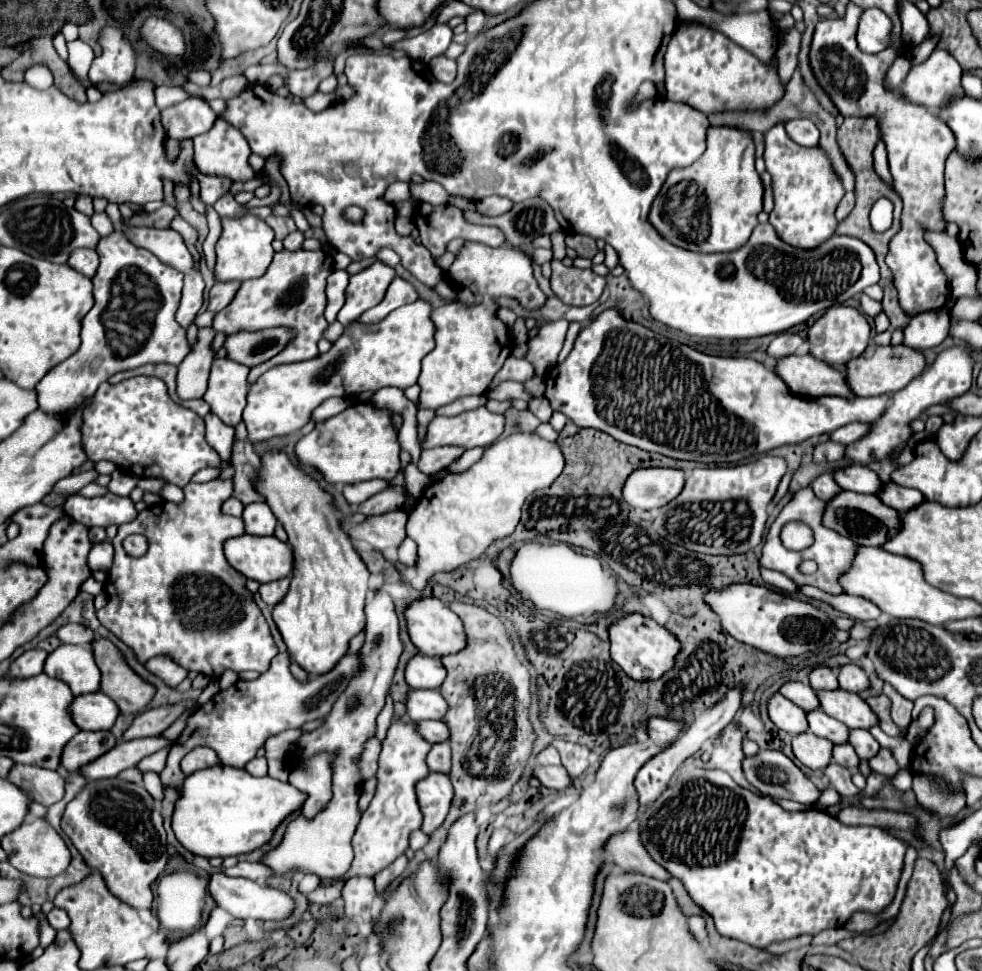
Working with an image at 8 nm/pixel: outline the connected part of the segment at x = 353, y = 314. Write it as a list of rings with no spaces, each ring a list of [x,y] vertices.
[[[374,262],[366,270],[350,276],[350,284],[346,288],[346,302],[338,312],[338,322],[348,326],[358,320],[366,310],[378,306],[394,280],[394,268]]]

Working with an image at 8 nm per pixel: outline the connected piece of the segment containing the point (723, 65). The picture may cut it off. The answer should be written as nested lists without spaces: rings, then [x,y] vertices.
[[[680,24],[672,34],[666,54],[666,98],[688,102],[704,114],[722,110],[770,110],[784,98],[786,86],[778,76],[778,58],[774,54],[770,64],[764,64],[746,48],[734,44],[724,34],[708,30],[702,24]]]

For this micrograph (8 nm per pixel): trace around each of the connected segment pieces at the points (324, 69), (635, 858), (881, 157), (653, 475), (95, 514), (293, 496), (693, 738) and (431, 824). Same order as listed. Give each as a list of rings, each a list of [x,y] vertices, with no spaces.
[[[320,58],[320,62],[316,62],[316,66],[310,66],[306,70],[292,70],[288,74],[286,86],[292,96],[304,100],[304,98],[312,96],[318,90],[318,84],[324,78],[328,78],[330,74],[332,74],[332,66],[328,66],[328,62],[324,62],[324,58]]]
[[[630,828],[628,832],[616,834],[616,838],[610,838],[606,852],[610,852],[614,862],[626,872],[644,874],[650,878],[658,878],[662,882],[668,882],[672,878],[666,868],[662,868],[658,862],[652,860],[652,856],[648,854],[648,850],[640,840],[638,828]]]
[[[878,138],[878,144],[876,144],[876,148],[874,148],[874,166],[876,166],[878,174],[884,176],[888,184],[892,184],[892,176],[890,176],[890,172],[888,172],[888,162],[886,162],[886,146],[884,146],[882,138]]]
[[[636,468],[624,482],[622,498],[628,506],[656,510],[676,498],[684,488],[684,470]]]
[[[108,492],[100,498],[70,496],[64,504],[64,510],[76,522],[82,522],[88,528],[92,528],[92,526],[108,528],[110,524],[120,526],[124,522],[132,522],[138,516],[134,502],[130,498],[122,498],[112,492]]]
[[[266,452],[264,470],[256,488],[264,494],[278,522],[288,532],[288,542],[296,554],[290,590],[272,610],[272,618],[288,646],[292,660],[312,676],[330,672],[348,652],[350,640],[364,630],[364,600],[370,572],[356,554],[350,538],[340,530],[340,518],[332,510],[332,496],[318,482],[300,472],[286,454]]]
[[[742,686],[728,690],[728,694],[724,696],[722,702],[718,702],[716,706],[712,706],[712,710],[706,710],[704,714],[700,714],[700,716],[694,720],[694,724],[692,724],[686,732],[680,734],[680,738],[676,738],[666,750],[662,750],[660,754],[656,754],[652,760],[648,760],[648,762],[638,770],[638,774],[636,774],[636,790],[638,790],[638,794],[640,794],[640,804],[642,804],[642,806],[646,806],[648,802],[656,800],[656,798],[662,794],[662,790],[666,788],[666,784],[670,782],[670,778],[674,776],[674,772],[678,770],[678,766],[680,766],[686,758],[694,756],[710,738],[714,738],[716,734],[720,734],[720,732],[734,720],[736,712],[740,710],[740,694],[742,694]]]
[[[430,772],[428,778],[416,784],[416,794],[418,794],[420,810],[424,814],[424,824],[420,830],[426,836],[430,836],[438,826],[442,826],[452,804],[454,790],[452,790],[450,776]]]

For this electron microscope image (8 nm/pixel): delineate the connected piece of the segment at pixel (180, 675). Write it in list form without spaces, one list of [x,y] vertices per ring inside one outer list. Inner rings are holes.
[[[164,654],[150,658],[146,662],[146,668],[152,674],[160,676],[168,686],[178,686],[186,678],[186,674],[188,674],[178,662],[174,662],[170,656],[164,656]]]

